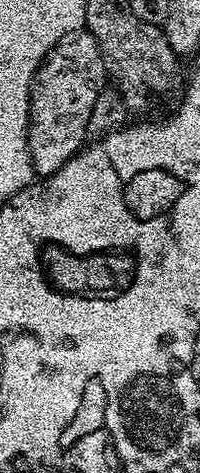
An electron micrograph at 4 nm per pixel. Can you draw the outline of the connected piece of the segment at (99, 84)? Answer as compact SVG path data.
M87 30L65 35L57 42L55 49L41 62L41 67L33 79L31 97L29 98L29 152L33 170L38 176L54 175L75 154L82 150L86 142L85 130L91 117L91 108L95 106L95 97L107 85L107 68L95 37Z

